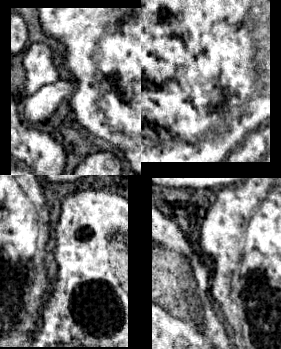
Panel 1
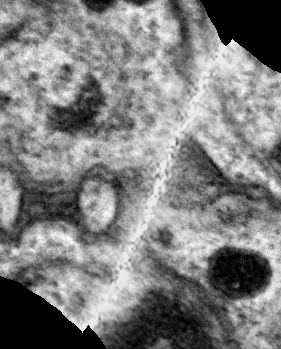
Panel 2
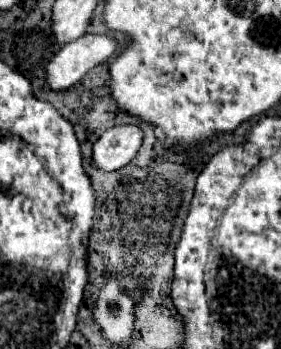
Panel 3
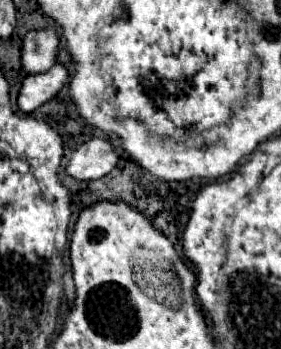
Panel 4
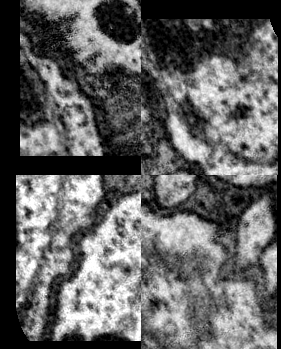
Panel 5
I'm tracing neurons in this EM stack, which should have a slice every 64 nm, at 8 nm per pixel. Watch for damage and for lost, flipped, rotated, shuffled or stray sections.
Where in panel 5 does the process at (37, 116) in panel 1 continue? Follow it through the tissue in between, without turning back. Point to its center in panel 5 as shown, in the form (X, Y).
(256, 225)

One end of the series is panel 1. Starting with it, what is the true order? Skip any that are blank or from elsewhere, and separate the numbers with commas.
1, 4, 2, 5, 3

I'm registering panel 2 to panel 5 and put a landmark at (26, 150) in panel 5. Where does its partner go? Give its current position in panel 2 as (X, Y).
(270, 116)

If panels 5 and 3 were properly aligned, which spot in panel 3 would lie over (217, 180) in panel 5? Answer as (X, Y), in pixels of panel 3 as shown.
(72, 132)

